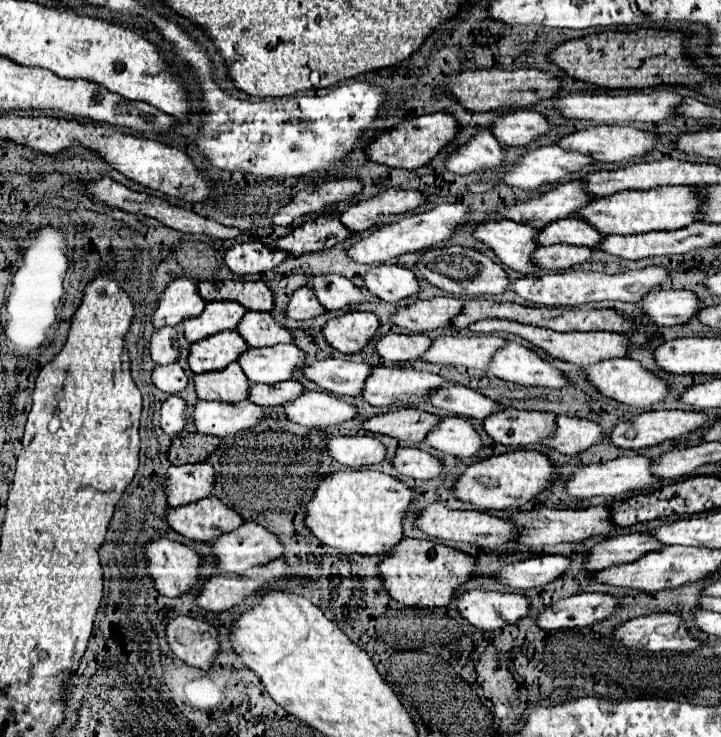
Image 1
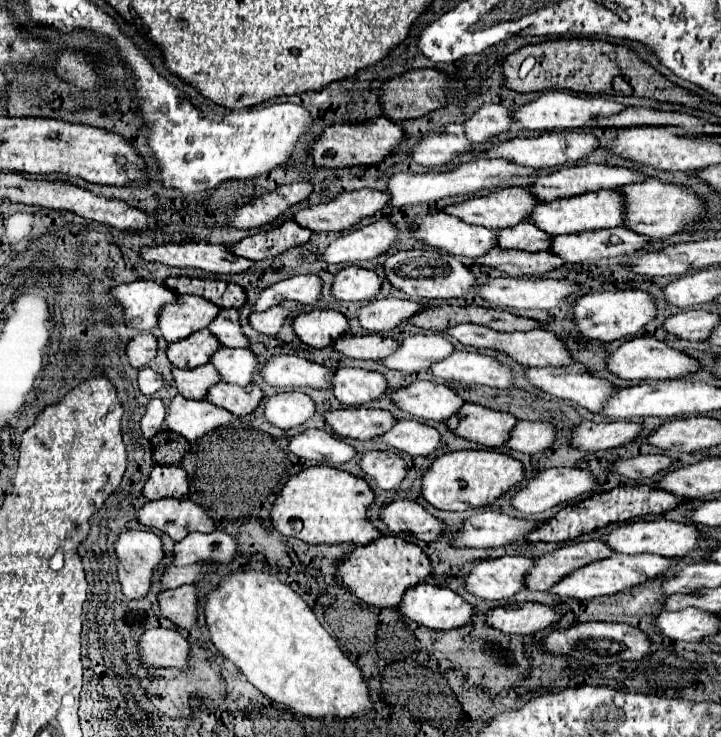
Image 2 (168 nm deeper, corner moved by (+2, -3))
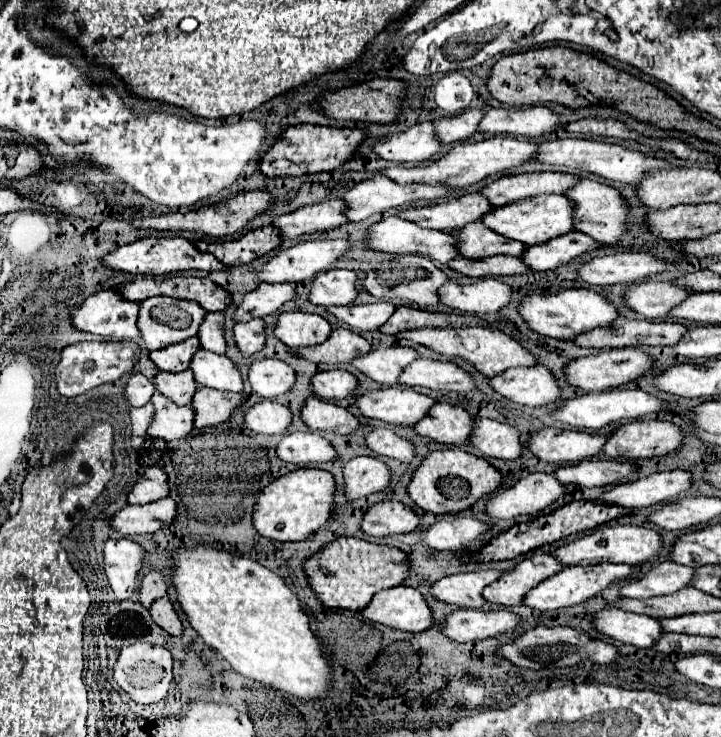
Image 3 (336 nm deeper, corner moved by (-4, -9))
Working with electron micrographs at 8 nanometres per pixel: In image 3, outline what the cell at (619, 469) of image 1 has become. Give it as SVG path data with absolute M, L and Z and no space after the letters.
M535 472L525 478L519 478L513 486L499 490L485 504L485 514L491 518L517 520L519 516L533 518L543 512L551 502L565 496L565 486L553 476Z

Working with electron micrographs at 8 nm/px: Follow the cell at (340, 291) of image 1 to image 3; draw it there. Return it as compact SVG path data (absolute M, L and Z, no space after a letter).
M259 284L255 290L243 296L241 306L237 306L233 320L249 322L253 318L263 318L277 312L285 302L295 298L295 288L291 284Z

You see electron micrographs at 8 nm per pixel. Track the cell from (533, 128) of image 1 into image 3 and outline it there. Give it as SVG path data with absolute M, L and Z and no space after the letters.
M465 110L457 116L437 118L437 120L433 120L435 136L439 134L441 144L453 144L453 142L469 140L475 134L481 116L483 116L481 110Z

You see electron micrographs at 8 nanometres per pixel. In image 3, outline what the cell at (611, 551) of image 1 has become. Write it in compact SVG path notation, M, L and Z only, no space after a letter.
M549 554L525 558L517 562L513 568L505 570L499 582L487 586L487 590L483 590L483 598L487 598L487 602L491 604L515 606L523 600L525 592L535 588L541 580L559 572L559 568L561 564Z

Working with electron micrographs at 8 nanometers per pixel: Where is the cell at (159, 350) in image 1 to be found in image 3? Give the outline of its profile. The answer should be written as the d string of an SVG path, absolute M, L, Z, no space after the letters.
M79 342L61 352L61 360L55 366L57 392L61 396L79 396L89 388L105 382L115 382L125 372L131 372L139 356L139 346L133 342Z

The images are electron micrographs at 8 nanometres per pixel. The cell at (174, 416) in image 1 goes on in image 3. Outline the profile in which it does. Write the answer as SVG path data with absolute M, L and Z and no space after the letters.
M153 404L141 408L129 408L129 418L131 418L131 436L145 440L147 426L151 424L153 418Z

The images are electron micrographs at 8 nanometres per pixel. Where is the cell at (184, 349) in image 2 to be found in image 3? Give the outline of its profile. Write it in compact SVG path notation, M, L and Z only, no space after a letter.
M193 336L183 342L175 342L161 350L149 352L149 360L153 360L153 364L163 372L183 372L189 368L195 350L199 350L199 340Z

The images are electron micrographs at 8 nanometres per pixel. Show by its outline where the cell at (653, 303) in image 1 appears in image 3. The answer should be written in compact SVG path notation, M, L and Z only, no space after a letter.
M563 290L557 294L547 294L547 296L539 296L539 294L527 294L521 298L521 304L517 308L517 312L521 314L523 322L539 334L555 334L555 338L575 338L581 332L587 332L591 328L597 326L611 326L611 322L619 316L617 310L613 308L613 304L609 304L605 298L601 298L597 292L593 290Z

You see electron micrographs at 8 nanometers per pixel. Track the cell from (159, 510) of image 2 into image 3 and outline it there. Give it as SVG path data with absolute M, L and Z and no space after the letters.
M161 498L159 502L151 502L151 504L143 504L143 506L123 506L111 520L109 524L125 534L125 536L133 536L133 534L151 534L157 532L159 528L167 526L169 522L173 522L177 514L177 504L173 498Z

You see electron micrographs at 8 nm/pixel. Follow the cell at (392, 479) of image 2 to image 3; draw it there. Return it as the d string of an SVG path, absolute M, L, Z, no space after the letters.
M359 456L349 460L343 468L343 478L345 478L343 492L347 496L347 502L369 496L373 492L381 492L383 488L387 488L389 476L391 476L389 468L377 458Z

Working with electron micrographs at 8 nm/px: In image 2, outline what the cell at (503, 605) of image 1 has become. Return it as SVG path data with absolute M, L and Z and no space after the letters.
M417 584L415 588L407 590L403 602L399 604L399 612L417 624L437 630L461 628L471 624L477 616L477 608L463 596L435 584Z

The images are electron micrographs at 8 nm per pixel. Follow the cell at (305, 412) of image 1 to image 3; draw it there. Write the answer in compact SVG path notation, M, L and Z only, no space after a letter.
M261 400L245 410L243 424L257 434L283 434L291 424L291 412L279 402Z

